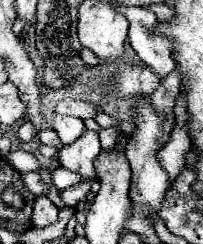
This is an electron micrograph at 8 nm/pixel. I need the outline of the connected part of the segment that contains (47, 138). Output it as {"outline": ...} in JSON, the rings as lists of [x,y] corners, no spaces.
{"outline":[[[46,128],[46,130],[42,130],[40,134],[38,134],[38,138],[40,138],[40,142],[42,144],[48,144],[48,146],[54,146],[54,148],[62,148],[64,144],[62,144],[62,140],[54,134],[54,130],[50,130],[50,128]]]}

